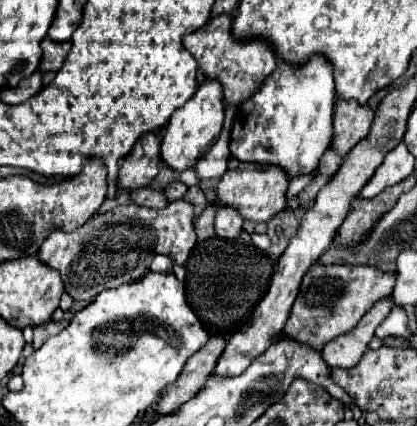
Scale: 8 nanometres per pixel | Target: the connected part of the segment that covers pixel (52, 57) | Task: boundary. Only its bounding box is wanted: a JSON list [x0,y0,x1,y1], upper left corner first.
[39,37,71,73]

